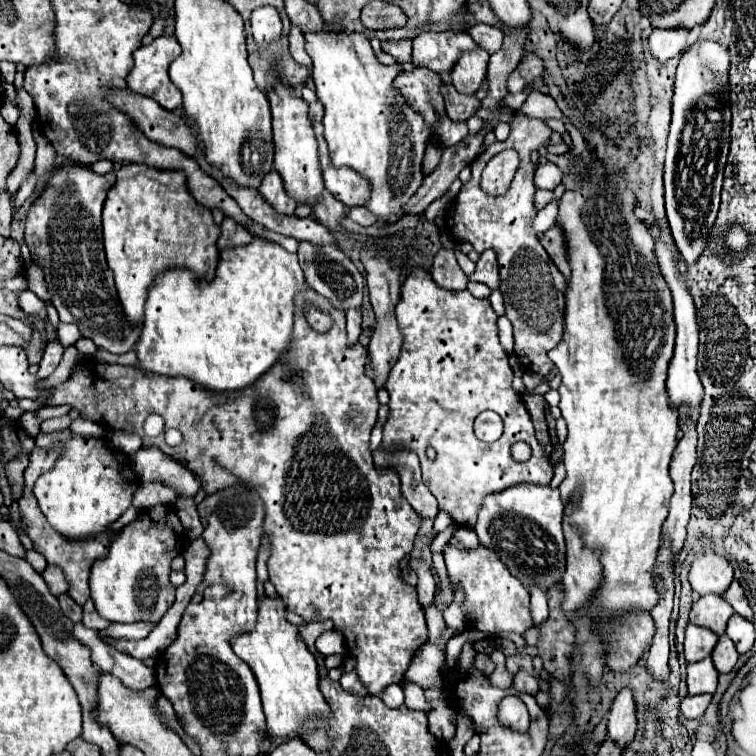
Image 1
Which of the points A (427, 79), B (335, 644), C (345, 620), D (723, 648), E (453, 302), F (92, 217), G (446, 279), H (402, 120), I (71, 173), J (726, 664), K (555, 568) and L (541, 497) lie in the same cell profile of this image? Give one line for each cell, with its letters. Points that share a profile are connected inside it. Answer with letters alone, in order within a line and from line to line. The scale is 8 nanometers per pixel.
A
B
C
D J
E
F I
G
H
K L

